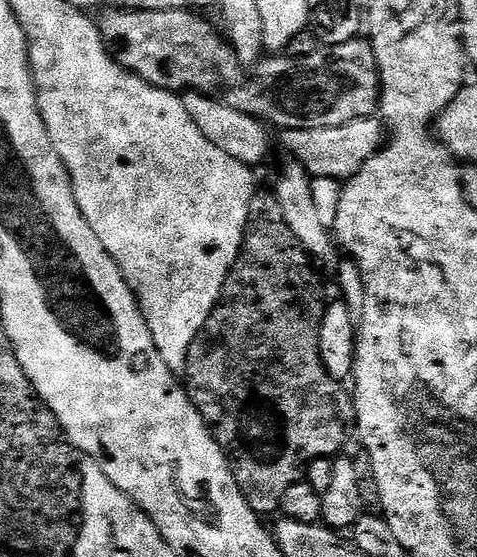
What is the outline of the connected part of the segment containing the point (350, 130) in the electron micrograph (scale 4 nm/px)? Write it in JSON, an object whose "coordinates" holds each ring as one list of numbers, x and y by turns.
{"coordinates":[[362,116,360,120,347,122,343,126,290,128,284,136,289,147,288,155,298,160,310,176,344,182,351,179,383,147,383,124,373,116]]}

